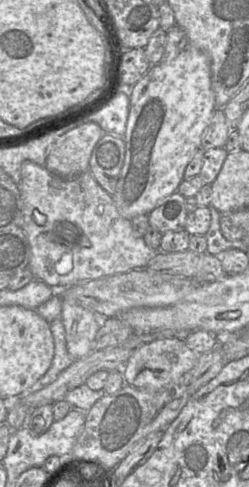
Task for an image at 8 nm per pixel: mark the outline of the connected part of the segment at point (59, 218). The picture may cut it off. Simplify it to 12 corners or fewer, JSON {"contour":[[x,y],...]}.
{"contour":[[30,160],[19,185],[35,279],[65,289],[157,254],[89,170]]}

